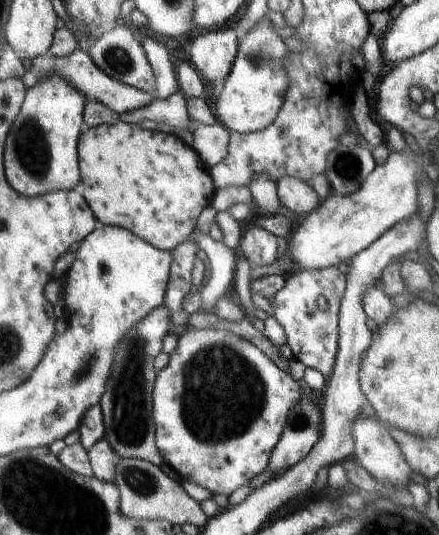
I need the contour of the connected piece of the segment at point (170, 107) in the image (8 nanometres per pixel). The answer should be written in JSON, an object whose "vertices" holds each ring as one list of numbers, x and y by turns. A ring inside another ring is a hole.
{"vertices":[[179,90,165,99,152,99,150,104,132,112,120,115,125,123,142,124,144,120,154,120,160,124,169,124,174,128,174,135,179,136,191,146,192,134,186,134,187,122,191,121,187,111,187,98]]}

